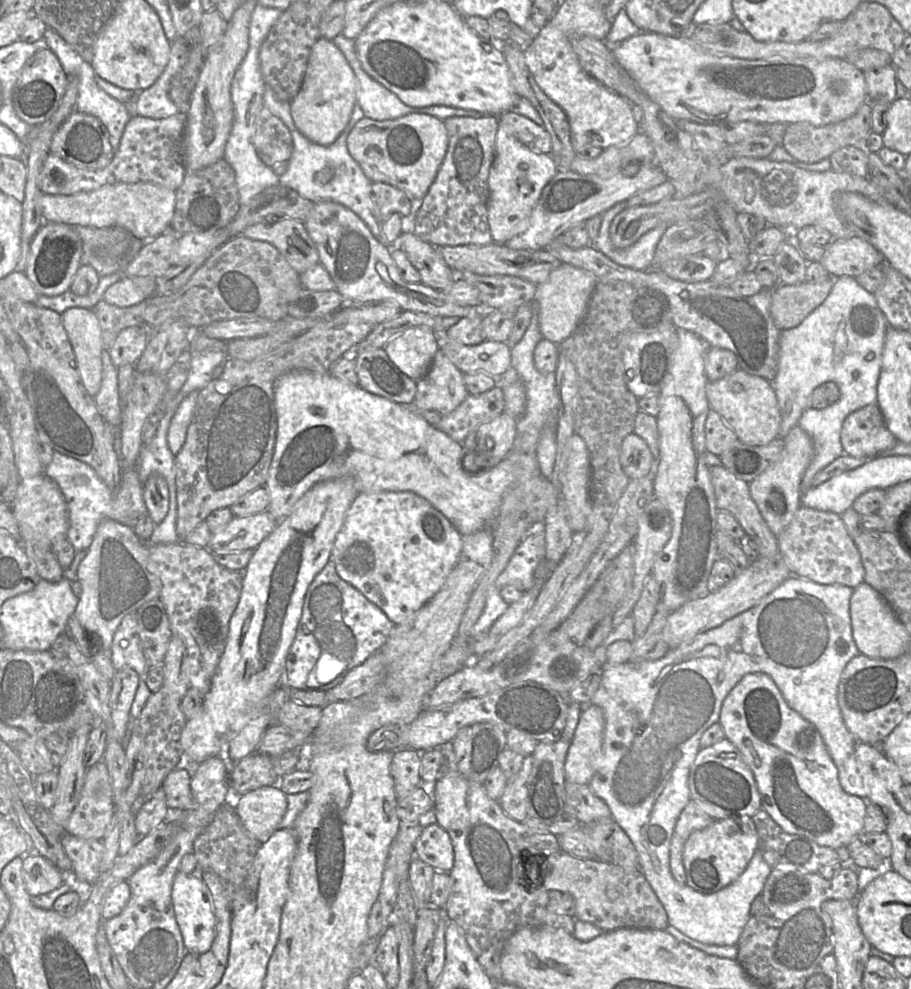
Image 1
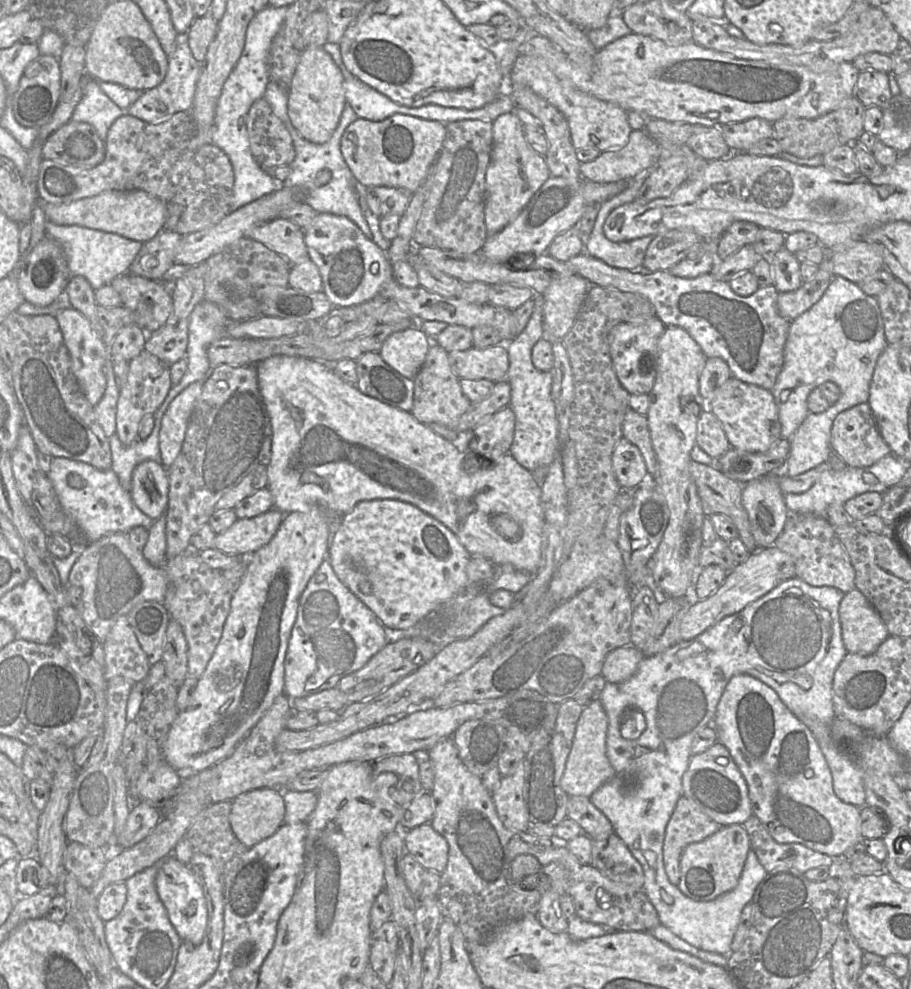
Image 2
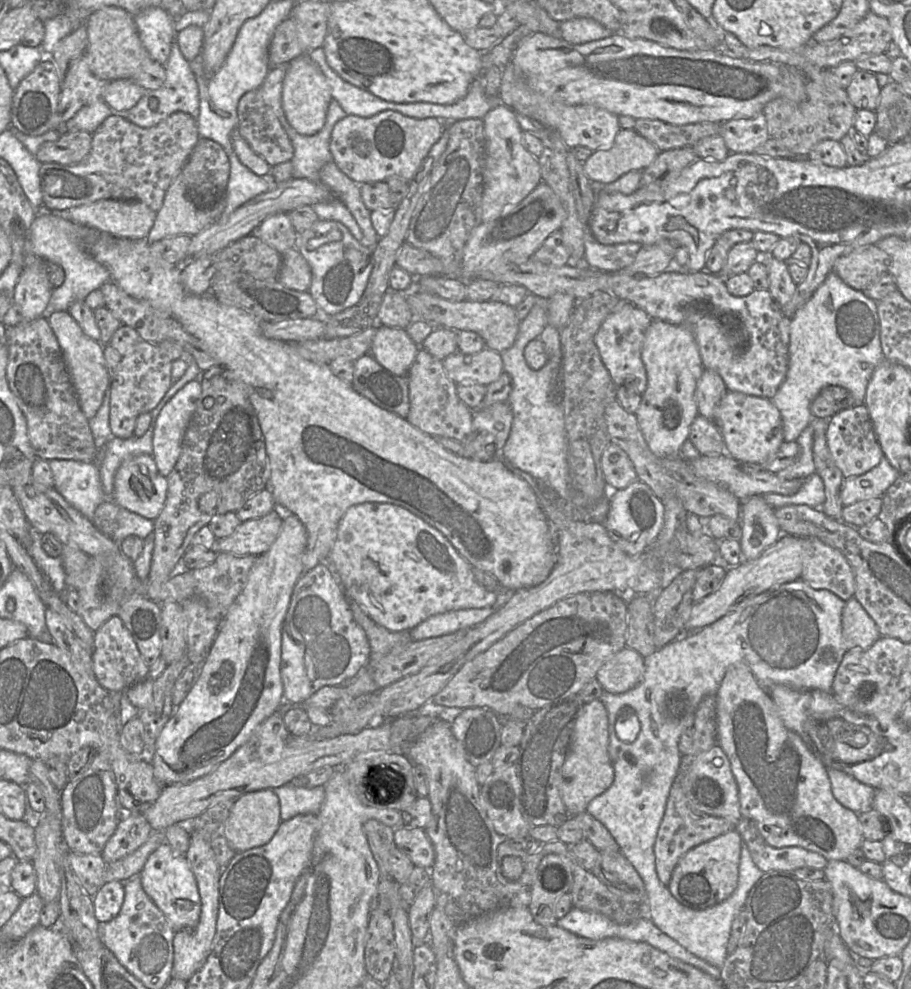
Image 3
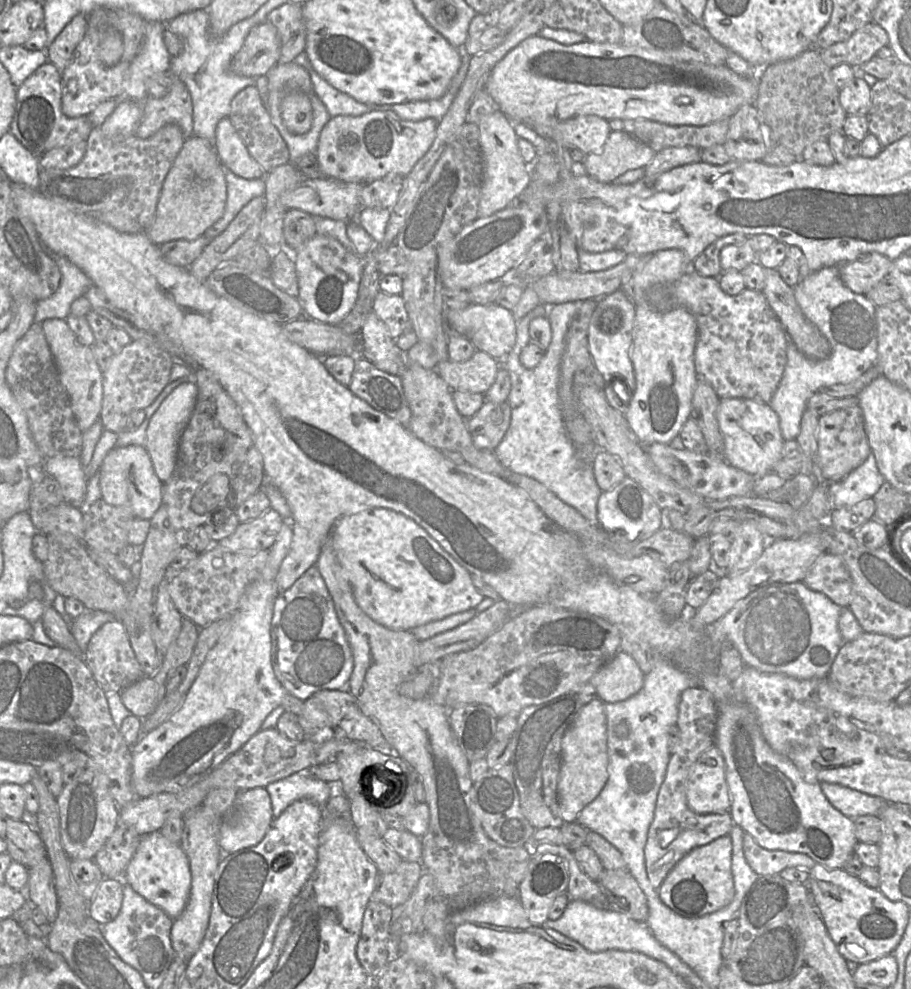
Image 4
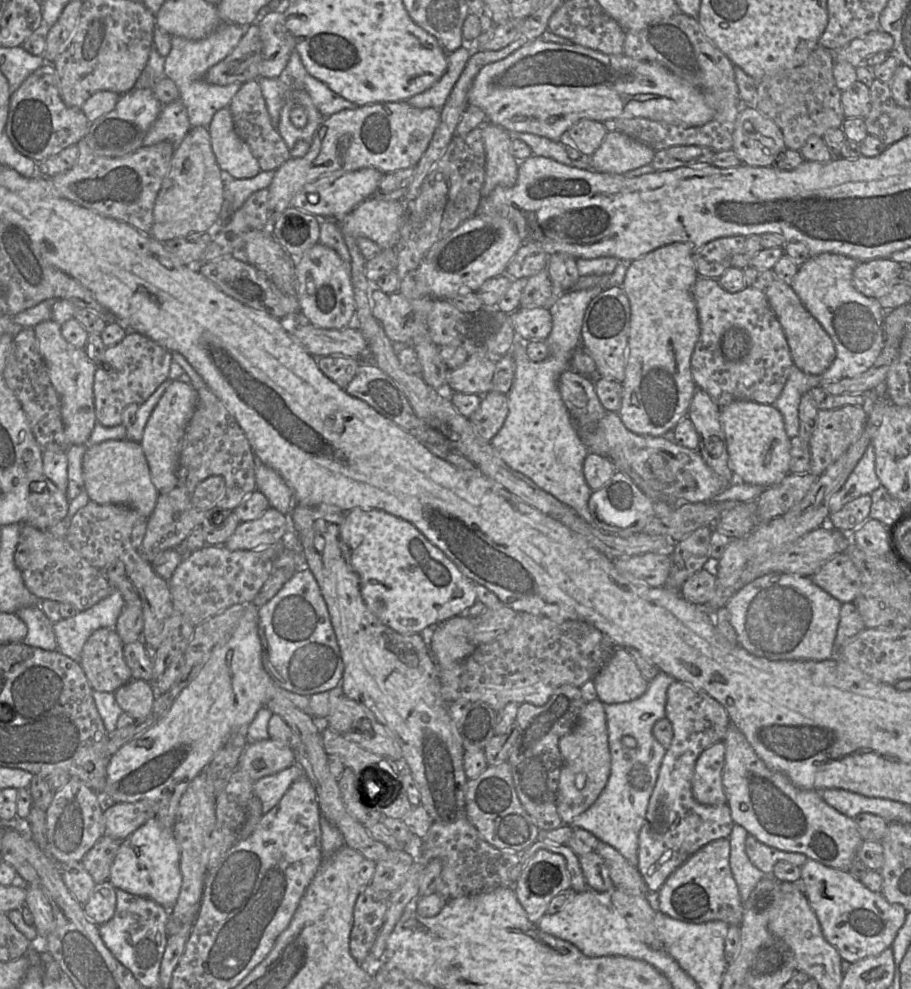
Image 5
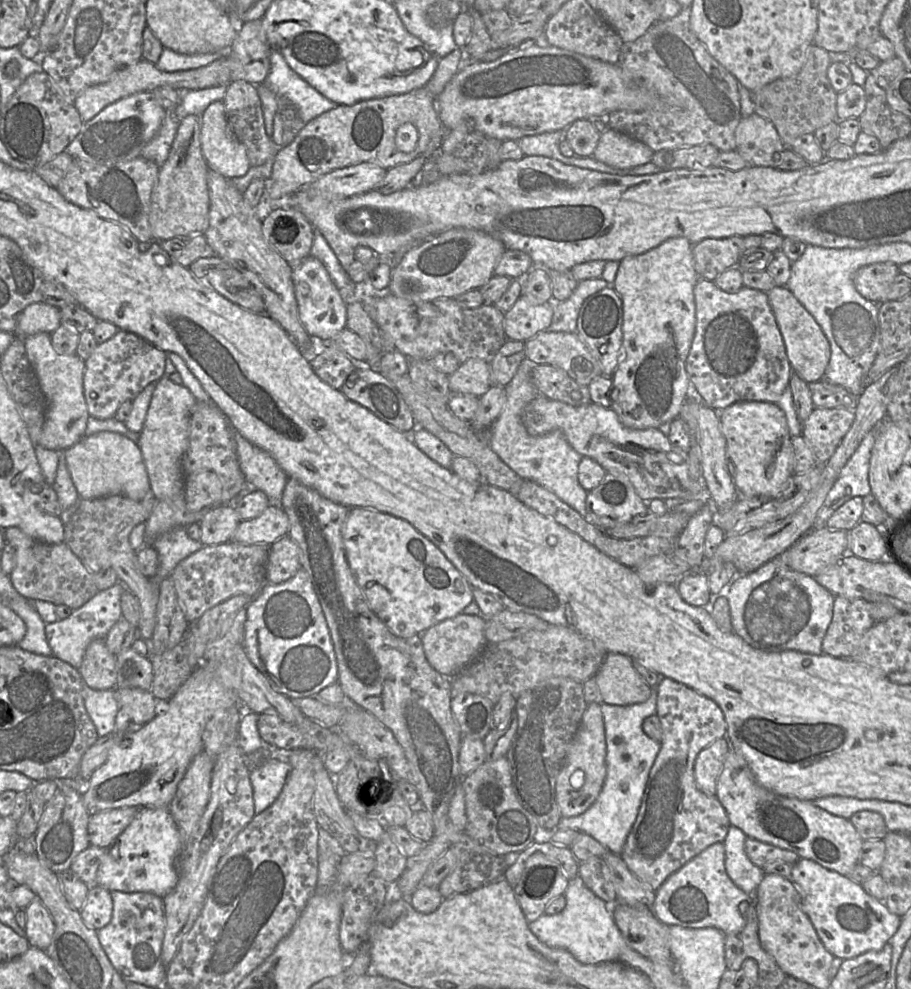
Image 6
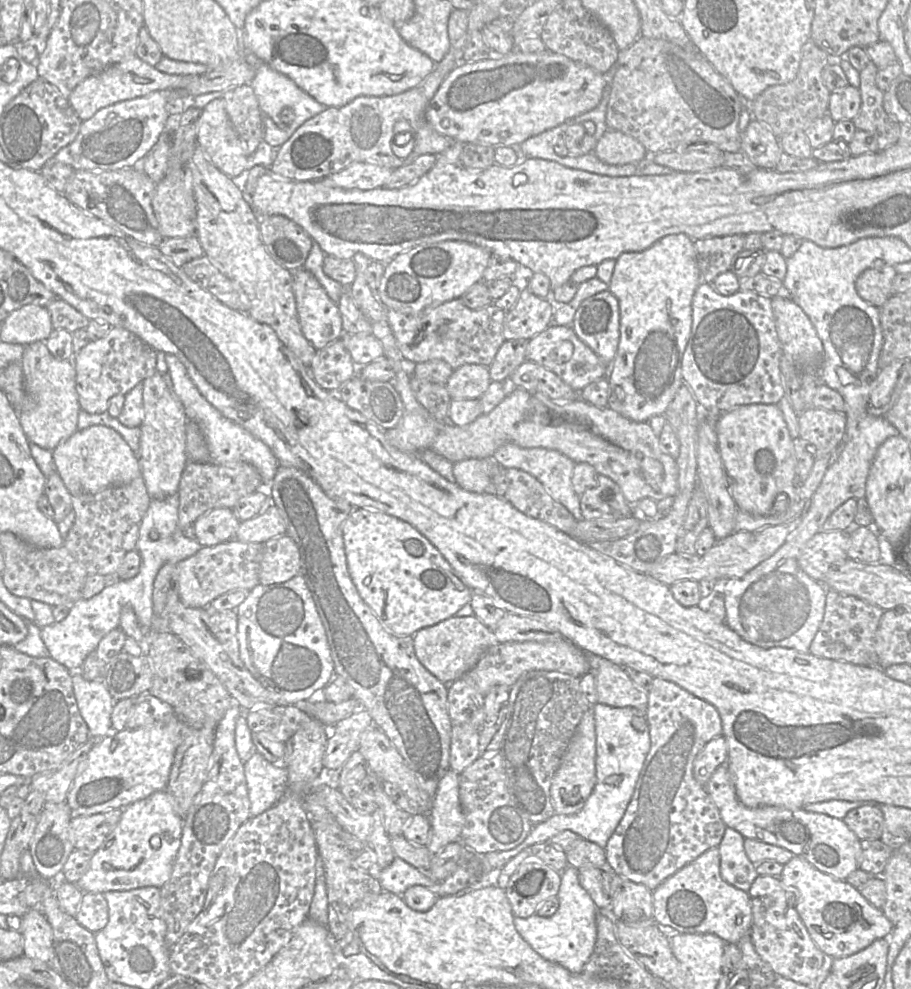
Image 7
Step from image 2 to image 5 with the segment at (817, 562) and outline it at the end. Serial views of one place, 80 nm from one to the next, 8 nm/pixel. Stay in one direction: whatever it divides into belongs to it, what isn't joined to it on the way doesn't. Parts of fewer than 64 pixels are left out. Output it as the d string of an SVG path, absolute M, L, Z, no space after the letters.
M845 553L830 558L810 578L841 603L853 602L861 586L860 572Z

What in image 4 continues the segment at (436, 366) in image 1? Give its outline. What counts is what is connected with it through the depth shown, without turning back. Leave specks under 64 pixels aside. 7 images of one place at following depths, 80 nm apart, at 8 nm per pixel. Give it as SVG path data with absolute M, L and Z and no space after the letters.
M407 364L401 373L403 390L411 410L409 430L424 443L438 450L452 450L462 454L465 462L471 466L505 480L511 470L506 468L488 448L475 446L465 419L457 410L453 392L435 369L426 369L418 364Z

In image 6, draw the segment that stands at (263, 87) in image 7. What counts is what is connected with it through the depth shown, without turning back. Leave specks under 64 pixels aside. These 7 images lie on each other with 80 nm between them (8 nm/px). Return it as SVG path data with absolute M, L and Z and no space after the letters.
M276 51L270 56L270 71L264 84L278 98L277 113L283 115L283 110L296 110L301 124L307 124L338 106L292 70L283 56Z

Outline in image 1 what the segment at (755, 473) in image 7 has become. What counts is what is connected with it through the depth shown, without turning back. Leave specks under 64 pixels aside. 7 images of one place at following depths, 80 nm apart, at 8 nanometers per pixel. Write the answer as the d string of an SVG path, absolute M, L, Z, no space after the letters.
M738 368L717 381L708 382L706 395L710 409L723 418L740 442L762 446L779 437L781 416L772 382Z

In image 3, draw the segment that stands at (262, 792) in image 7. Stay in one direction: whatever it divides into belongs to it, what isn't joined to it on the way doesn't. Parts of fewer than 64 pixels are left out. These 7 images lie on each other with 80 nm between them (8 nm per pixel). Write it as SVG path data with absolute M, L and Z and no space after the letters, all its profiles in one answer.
M288 783L272 790L279 798L282 821L299 814L317 815L325 799L324 786L304 787Z

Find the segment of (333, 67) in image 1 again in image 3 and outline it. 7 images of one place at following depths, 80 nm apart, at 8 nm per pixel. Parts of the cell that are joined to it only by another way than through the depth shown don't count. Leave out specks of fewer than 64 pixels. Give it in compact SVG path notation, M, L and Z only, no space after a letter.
M307 53L287 64L282 86L282 108L288 123L296 132L305 136L318 133L325 124L332 100L331 86L326 76Z

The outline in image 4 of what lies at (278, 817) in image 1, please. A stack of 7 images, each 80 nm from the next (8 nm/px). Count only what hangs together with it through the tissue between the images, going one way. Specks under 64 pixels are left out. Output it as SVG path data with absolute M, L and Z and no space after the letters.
M265 788L241 791L221 824L221 850L233 853L257 845L273 819L271 798Z

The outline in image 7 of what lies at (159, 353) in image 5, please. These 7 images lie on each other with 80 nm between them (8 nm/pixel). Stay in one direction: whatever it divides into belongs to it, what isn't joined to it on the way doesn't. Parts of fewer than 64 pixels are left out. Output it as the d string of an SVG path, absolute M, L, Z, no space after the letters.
M112 327L109 333L96 341L90 341L72 358L76 370L76 391L82 410L90 414L106 413L110 399L118 394L126 395L137 384L157 371L157 351L127 329Z

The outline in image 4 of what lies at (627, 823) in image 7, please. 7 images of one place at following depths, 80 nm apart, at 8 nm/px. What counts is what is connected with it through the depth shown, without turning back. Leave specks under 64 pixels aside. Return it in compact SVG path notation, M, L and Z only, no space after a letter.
M693 686L682 692L676 723L679 740L670 754L644 848L647 876L655 889L660 887L672 868L690 851L729 835L734 826L730 812L698 814L690 808L687 800L687 783L694 764L704 751L715 745L718 714L718 702L707 689Z

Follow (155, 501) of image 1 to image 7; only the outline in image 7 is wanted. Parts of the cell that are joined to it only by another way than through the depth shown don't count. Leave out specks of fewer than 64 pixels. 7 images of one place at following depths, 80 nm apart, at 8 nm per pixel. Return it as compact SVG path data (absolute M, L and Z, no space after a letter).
M93 425L77 430L52 450L54 470L71 495L100 492L130 483L141 475L140 461L123 437L113 428Z

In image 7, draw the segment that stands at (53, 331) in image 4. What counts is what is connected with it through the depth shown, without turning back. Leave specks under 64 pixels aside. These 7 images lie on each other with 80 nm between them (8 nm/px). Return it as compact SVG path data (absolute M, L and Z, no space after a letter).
M45 341L25 346L22 357L25 397L18 413L19 422L29 442L47 450L55 449L78 430L81 410L76 391L76 370L71 360L57 360Z

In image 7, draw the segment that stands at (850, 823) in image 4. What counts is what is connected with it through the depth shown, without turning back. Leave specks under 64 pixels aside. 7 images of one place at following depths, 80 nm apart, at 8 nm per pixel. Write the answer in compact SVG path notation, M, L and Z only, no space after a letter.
M727 763L721 764L704 786L728 828L739 832L744 838L753 839L792 852L822 873L835 879L845 880L858 869L861 855L860 839L842 819L826 814L808 812L804 808L786 809L776 806L750 808L737 797Z

